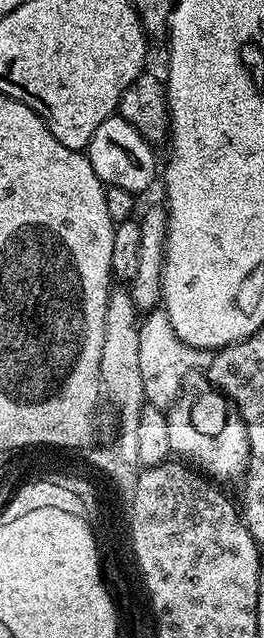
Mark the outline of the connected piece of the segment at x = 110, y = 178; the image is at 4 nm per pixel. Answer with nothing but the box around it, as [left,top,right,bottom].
[84,114,160,194]

